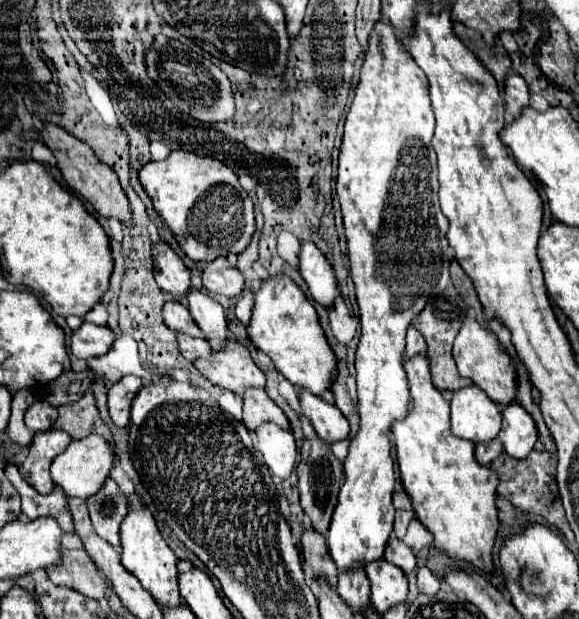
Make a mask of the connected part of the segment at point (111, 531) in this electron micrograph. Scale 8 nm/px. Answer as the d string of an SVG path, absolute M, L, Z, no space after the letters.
M108 480L98 494L86 500L86 504L98 536L102 536L108 544L112 544L114 550L120 552L118 528L128 512L128 498L122 496L122 490L114 480Z

